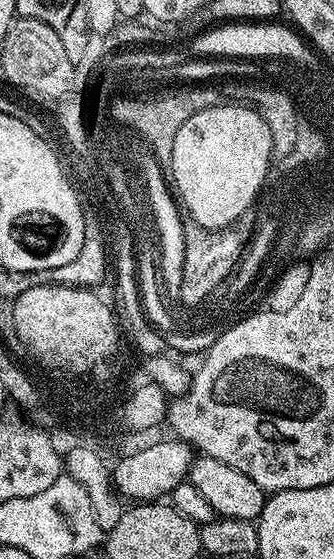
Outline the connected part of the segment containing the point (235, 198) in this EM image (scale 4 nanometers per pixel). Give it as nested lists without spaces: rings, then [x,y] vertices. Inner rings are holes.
[[[233,103],[196,111],[174,139],[170,179],[175,194],[183,210],[192,214],[196,227],[205,231],[222,231],[239,224],[264,189],[274,162],[266,121],[252,108]]]

